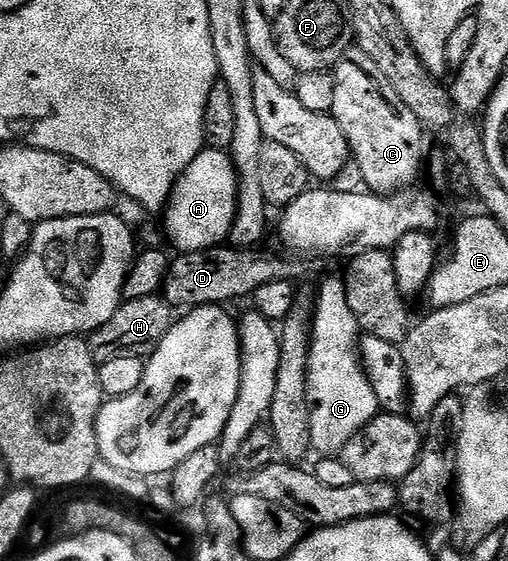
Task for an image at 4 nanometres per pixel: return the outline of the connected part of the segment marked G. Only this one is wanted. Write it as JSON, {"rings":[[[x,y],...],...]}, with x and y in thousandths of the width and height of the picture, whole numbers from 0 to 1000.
{"rings":[[[671,496],[650,497],[624,517],[606,626],[604,711],[614,800],[657,811],[748,733],[742,704],[720,676],[707,629],[709,585],[681,533]]]}

